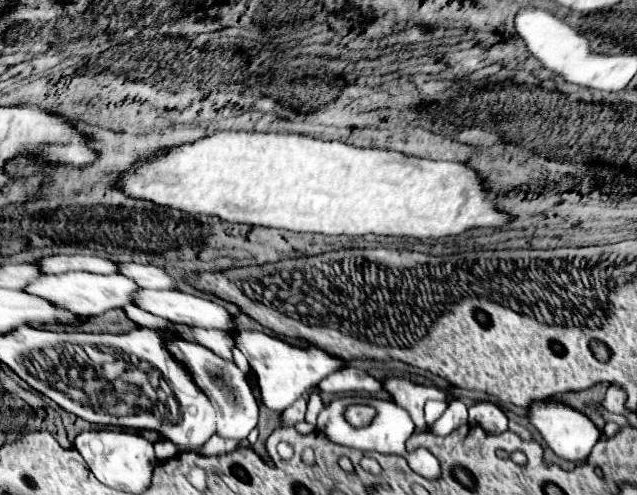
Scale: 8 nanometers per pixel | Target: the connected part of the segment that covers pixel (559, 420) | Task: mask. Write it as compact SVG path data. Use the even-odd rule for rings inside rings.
M536 401L536 403L530 405L528 413L530 422L540 431L546 445L558 457L562 457L566 461L574 461L574 463L586 461L592 447L600 439L600 431L594 427L594 423L586 415L582 415L580 411L574 411L566 405L560 405L560 403L554 403L554 401Z

